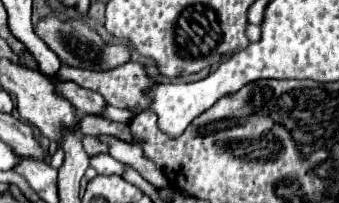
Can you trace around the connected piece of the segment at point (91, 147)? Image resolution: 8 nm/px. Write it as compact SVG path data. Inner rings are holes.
M90 135L82 137L82 145L90 157L94 157L96 153L108 153L108 145L100 143L96 137L90 137Z

